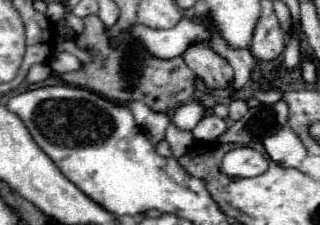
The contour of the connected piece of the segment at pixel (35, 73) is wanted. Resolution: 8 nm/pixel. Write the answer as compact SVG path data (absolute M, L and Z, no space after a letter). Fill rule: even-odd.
M36 64L36 66L32 66L32 68L30 68L30 72L28 72L26 80L28 80L30 84L36 84L36 82L46 80L50 74L52 74L52 70L50 70L50 66L48 66L48 64Z

